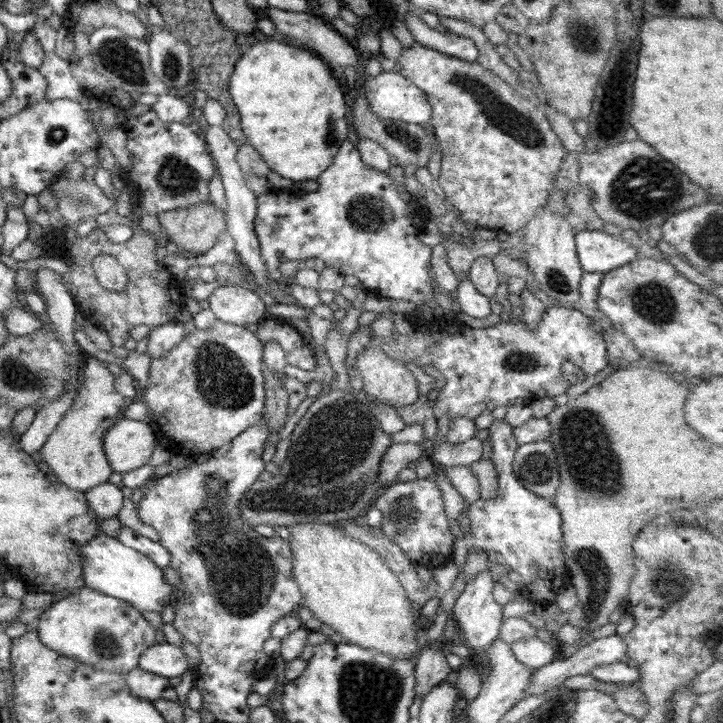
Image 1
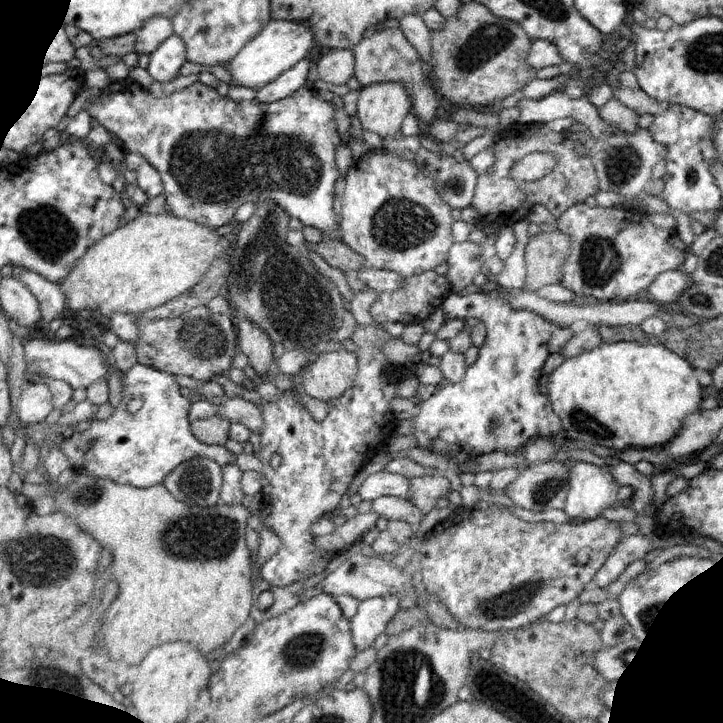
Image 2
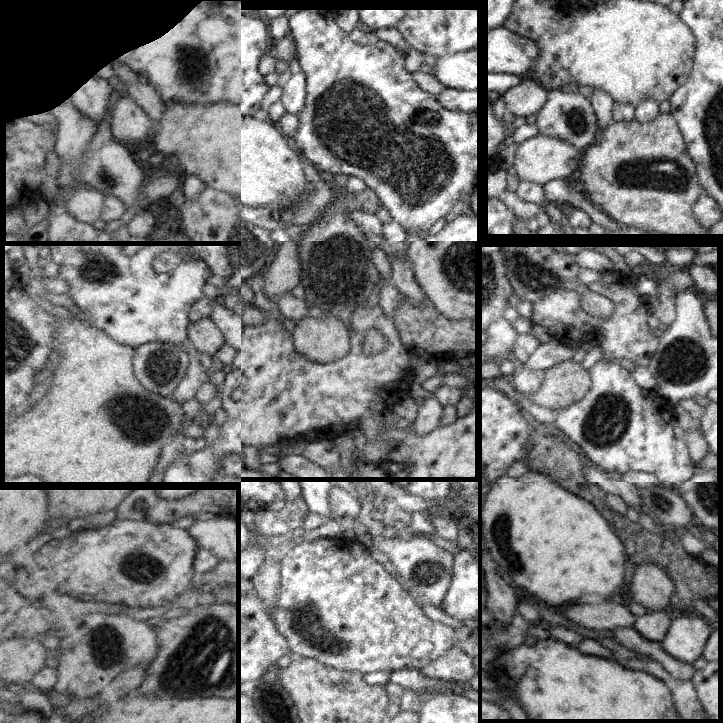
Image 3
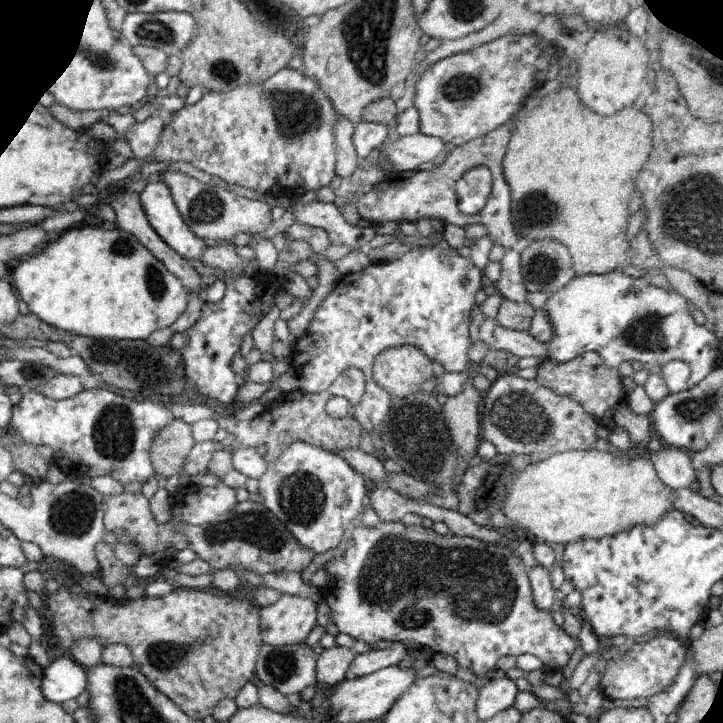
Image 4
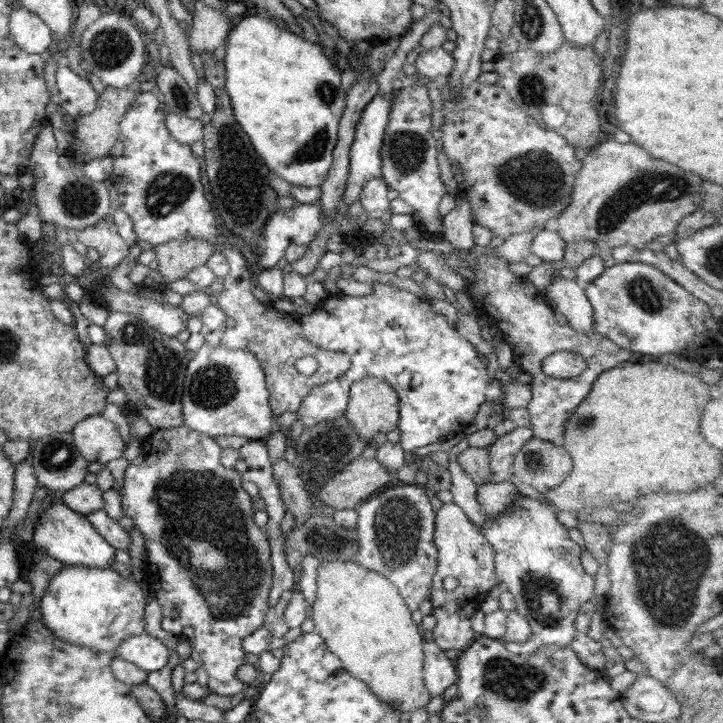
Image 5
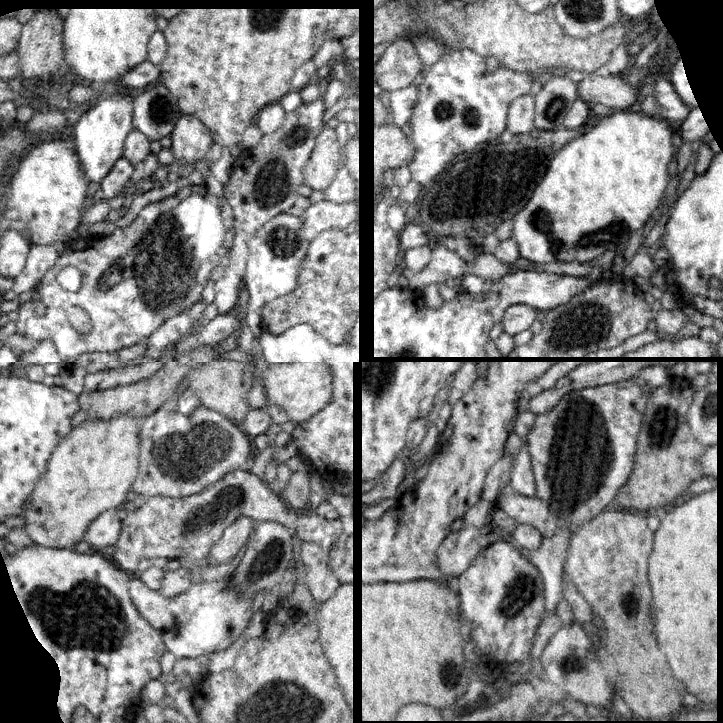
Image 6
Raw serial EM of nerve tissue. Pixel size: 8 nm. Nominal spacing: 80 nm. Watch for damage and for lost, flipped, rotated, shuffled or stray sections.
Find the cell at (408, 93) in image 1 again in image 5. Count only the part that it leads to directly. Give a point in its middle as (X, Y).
(364, 155)

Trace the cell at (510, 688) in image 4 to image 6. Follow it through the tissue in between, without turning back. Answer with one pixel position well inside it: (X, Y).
(13, 251)

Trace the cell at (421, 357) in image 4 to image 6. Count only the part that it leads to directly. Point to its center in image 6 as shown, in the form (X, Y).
(301, 388)

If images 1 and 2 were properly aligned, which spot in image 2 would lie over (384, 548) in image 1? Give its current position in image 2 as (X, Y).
(181, 309)

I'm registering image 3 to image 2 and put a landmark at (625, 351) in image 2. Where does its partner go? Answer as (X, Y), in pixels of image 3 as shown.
(575, 505)

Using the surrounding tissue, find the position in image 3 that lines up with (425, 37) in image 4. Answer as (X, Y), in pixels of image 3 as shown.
(153, 630)

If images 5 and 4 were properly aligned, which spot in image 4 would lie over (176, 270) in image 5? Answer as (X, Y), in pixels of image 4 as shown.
(185, 469)

